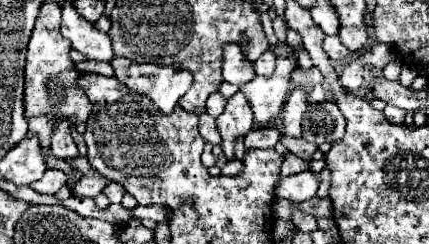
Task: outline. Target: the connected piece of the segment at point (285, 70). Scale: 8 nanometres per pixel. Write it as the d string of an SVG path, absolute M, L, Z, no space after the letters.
M291 49L289 57L277 57L277 67L271 77L257 75L249 85L241 87L247 101L253 107L255 123L269 123L281 113L283 103L291 91L289 81L295 67L297 67L297 53L295 49Z

